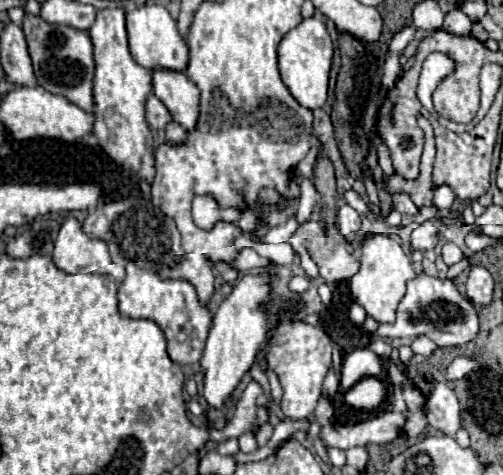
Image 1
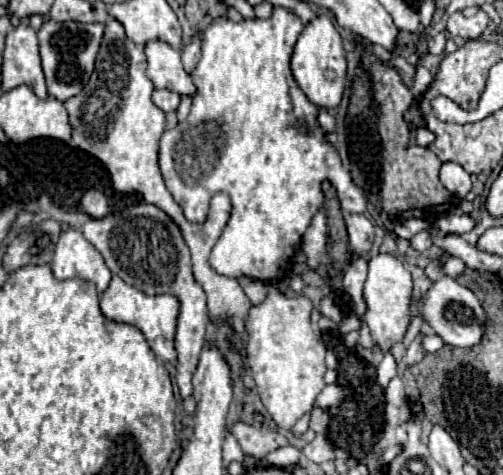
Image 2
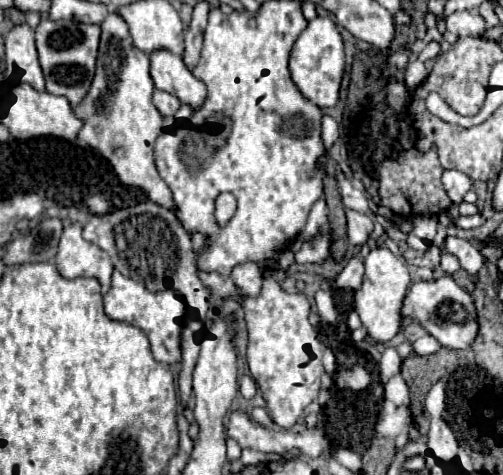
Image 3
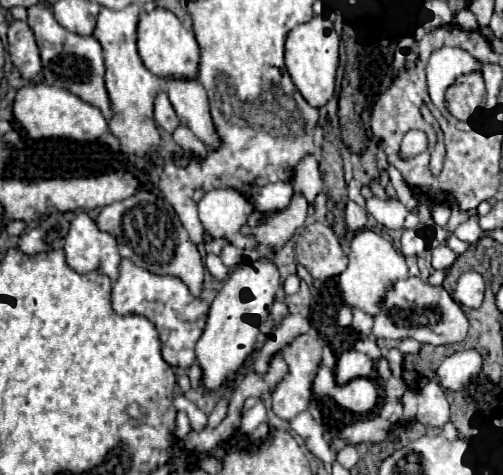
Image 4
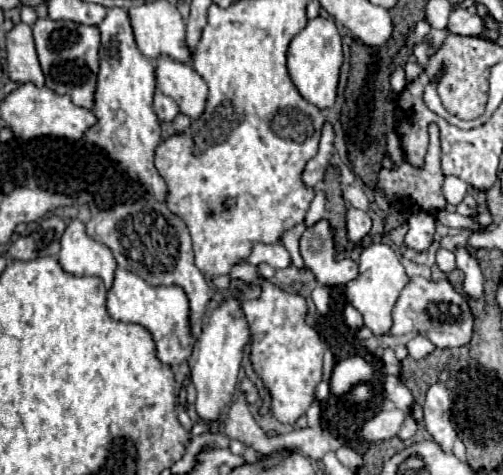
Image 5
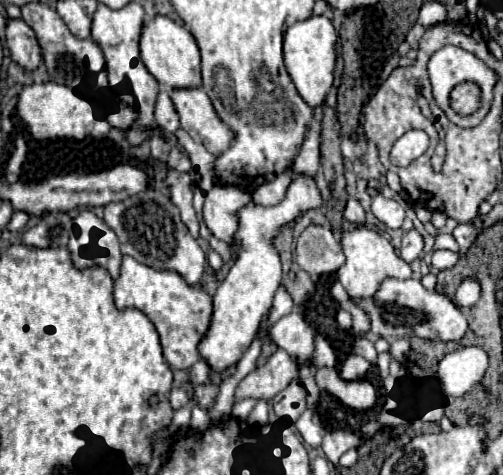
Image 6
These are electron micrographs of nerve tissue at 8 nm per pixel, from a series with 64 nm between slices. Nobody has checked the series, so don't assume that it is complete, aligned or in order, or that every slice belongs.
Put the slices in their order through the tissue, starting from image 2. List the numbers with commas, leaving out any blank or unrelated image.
2, 3, 5, 1, 4, 6

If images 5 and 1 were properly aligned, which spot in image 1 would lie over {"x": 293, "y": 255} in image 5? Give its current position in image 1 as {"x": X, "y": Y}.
{"x": 301, "y": 254}

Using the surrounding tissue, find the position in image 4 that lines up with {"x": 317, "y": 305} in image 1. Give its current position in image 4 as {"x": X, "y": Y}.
{"x": 309, "y": 306}

